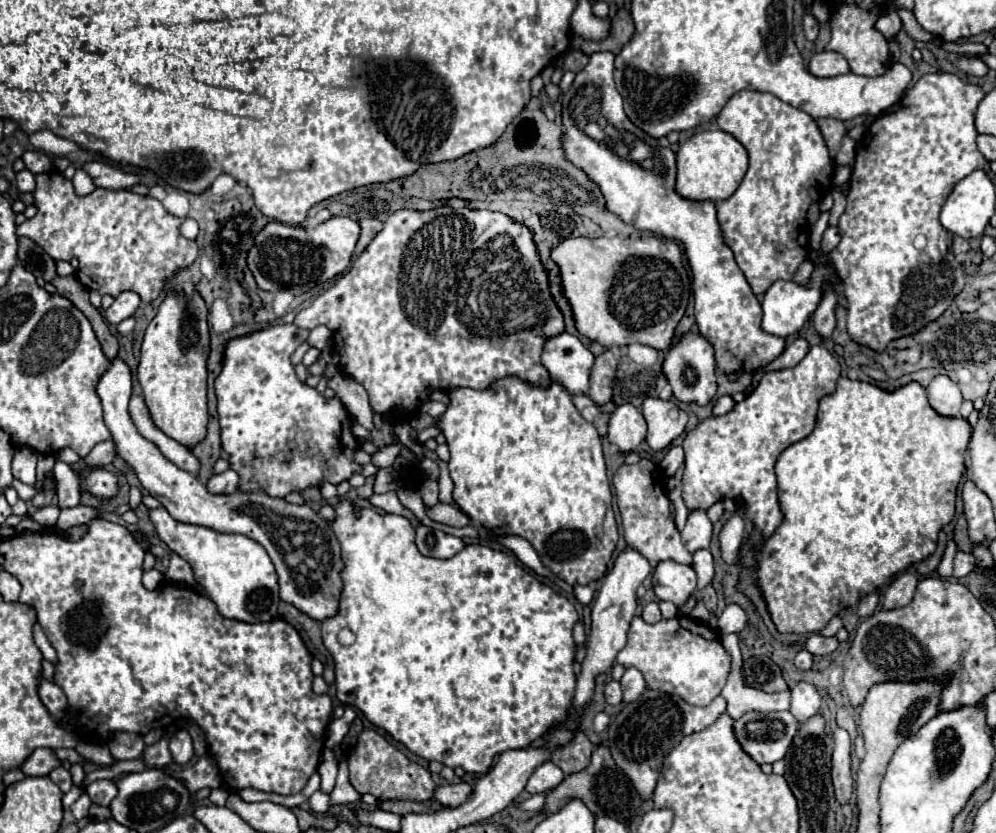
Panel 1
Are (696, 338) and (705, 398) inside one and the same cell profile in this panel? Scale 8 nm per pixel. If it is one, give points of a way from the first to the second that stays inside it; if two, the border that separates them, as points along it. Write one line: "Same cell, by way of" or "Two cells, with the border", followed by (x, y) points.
Same cell, by way of (703, 389)

